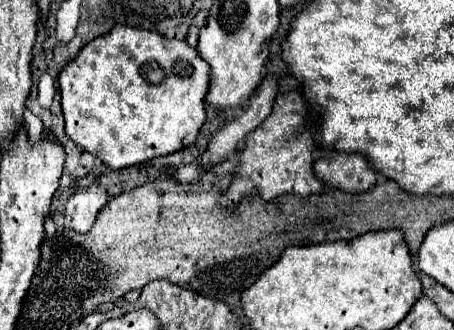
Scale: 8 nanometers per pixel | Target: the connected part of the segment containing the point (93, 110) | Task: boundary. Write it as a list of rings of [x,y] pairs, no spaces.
[[[115,25],[109,33],[89,41],[59,73],[67,137],[81,149],[99,157],[111,169],[131,167],[191,145],[205,123],[207,89],[209,69],[193,47],[185,41],[167,39],[155,31],[133,29],[127,25]]]

